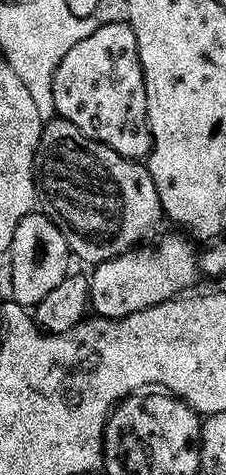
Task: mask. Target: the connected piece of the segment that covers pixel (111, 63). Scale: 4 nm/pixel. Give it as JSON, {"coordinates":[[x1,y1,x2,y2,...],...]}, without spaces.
{"coordinates":[[100,24,99,30,85,43,77,43,69,55,65,55,65,63,57,67,57,75,53,79,53,99,56,114,62,120,73,123,81,135,117,151,130,161,146,162,151,156,153,135,147,126,147,96,145,95,145,75,141,67,141,55,137,51,137,35,133,35,130,25]]}

